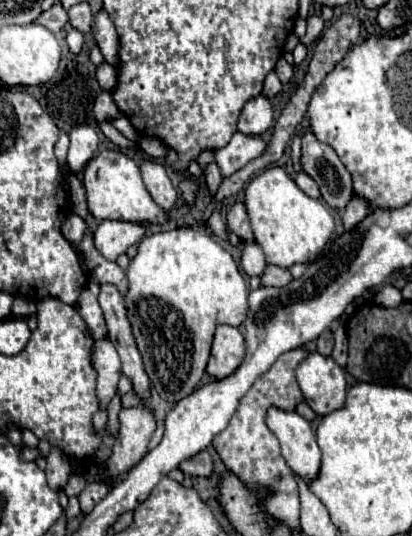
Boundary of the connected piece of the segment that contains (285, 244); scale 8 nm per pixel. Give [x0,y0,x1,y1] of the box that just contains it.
[245,166,335,268]

